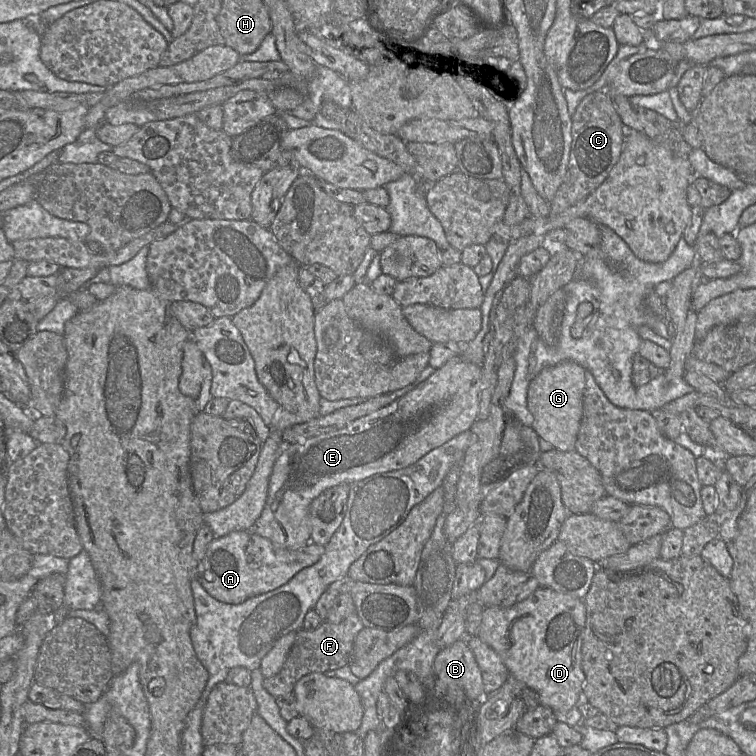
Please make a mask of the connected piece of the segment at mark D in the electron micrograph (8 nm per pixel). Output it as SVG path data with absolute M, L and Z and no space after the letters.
M538 588L511 607L484 608L476 636L499 655L509 675L538 694L540 705L568 711L583 699L581 649L585 622L583 599Z

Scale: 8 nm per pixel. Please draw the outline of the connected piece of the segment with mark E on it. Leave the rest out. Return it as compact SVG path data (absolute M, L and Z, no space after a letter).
M459 354L388 406L360 417L340 430L308 438L304 442L288 446L274 463L269 480L267 500L252 531L269 539L275 545L290 550L307 545L311 542L309 506L317 496L326 489L342 483L351 484L378 473L408 467L431 450L443 445L458 434L470 430L479 416L482 383L482 365L471 363Z

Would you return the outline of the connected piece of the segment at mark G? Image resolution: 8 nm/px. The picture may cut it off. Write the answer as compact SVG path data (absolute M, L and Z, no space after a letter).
M563 361L544 368L530 383L527 393L528 409L533 415L532 428L555 449L573 451L583 416L583 396L586 370L573 361Z

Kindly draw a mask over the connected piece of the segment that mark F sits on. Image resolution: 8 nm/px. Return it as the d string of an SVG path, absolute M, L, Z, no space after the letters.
M355 612L339 624L323 621L315 630L300 629L297 631L295 642L282 669L275 676L264 678L263 687L274 698L280 697L292 693L297 681L307 674L314 672L324 673L348 665L353 651L354 640L363 628L364 625Z

